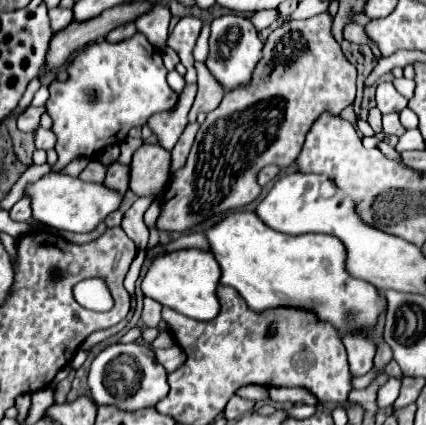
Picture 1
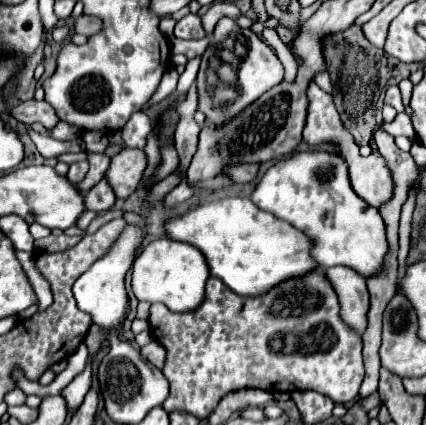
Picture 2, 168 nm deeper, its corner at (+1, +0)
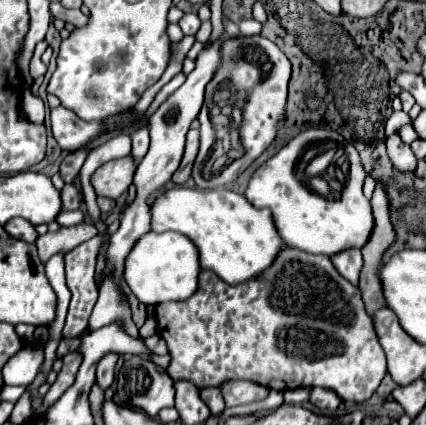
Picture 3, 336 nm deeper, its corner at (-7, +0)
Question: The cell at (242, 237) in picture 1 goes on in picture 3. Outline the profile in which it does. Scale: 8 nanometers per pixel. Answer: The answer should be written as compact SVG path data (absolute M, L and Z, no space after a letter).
M166 190L152 204L152 230L174 230L188 236L200 252L202 268L216 272L224 282L232 286L256 280L286 248L280 232L276 230L272 212L266 208L254 208L248 204L246 196L232 190Z

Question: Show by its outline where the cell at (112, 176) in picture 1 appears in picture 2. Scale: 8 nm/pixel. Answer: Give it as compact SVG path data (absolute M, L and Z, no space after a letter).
M100 180L90 192L86 192L84 208L94 210L94 212L104 212L104 210L112 208L114 200L116 200L116 196L112 194L112 188L108 184L104 184L104 180Z

